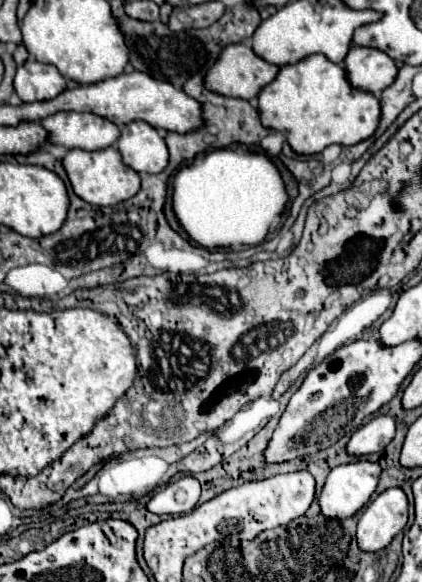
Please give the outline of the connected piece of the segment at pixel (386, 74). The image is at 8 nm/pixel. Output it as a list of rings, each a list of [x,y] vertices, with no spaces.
[[[351,46],[343,62],[347,80],[353,88],[377,94],[391,86],[397,76],[395,62],[377,48]]]

